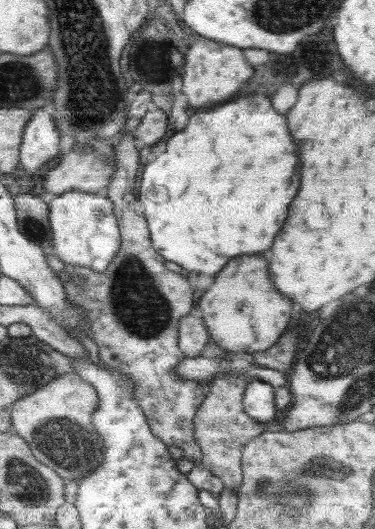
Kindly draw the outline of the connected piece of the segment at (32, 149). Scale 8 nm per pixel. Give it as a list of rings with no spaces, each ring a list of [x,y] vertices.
[[[44,106],[32,113],[22,137],[22,168],[33,178],[40,168],[54,160],[60,152],[60,132],[55,128],[52,106]]]

